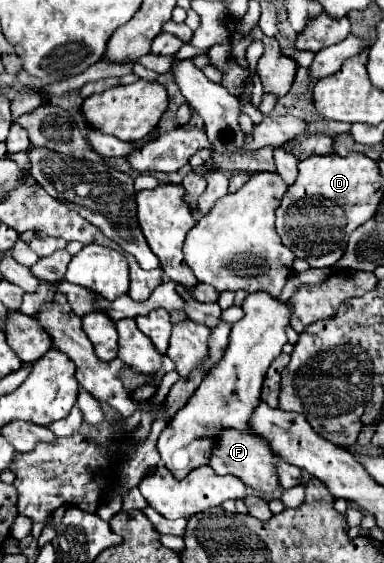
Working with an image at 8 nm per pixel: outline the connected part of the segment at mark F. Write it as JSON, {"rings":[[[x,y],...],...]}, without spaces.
{"rings":[[[226,428],[226,432],[218,432],[218,448],[214,448],[214,452],[210,454],[210,466],[216,474],[232,474],[240,478],[246,486],[266,494],[274,492],[274,488],[278,486],[276,460],[278,456],[272,454],[266,440],[250,432],[234,432],[232,428]]]}

